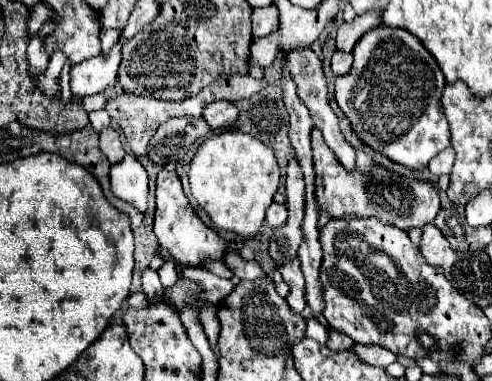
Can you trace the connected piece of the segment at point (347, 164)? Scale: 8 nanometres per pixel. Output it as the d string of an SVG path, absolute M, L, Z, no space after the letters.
M311 48L291 50L291 60L287 60L287 64L291 64L291 76L295 76L295 84L299 88L299 98L303 100L303 104L307 104L307 108L311 112L313 126L317 126L321 130L327 146L333 150L333 154L343 164L343 168L345 170L355 170L355 150L343 138L343 134L339 130L339 124L337 124L337 116L331 110L331 106L329 106L329 100L327 100L327 82L325 82L325 74L323 74L319 58L313 54Z

